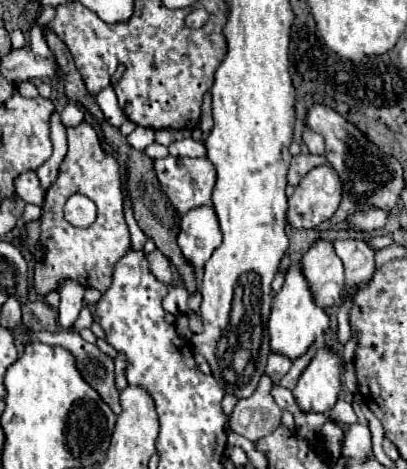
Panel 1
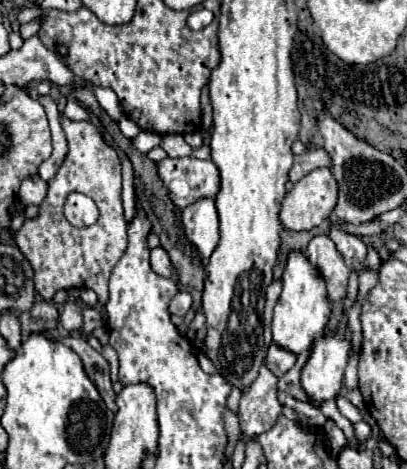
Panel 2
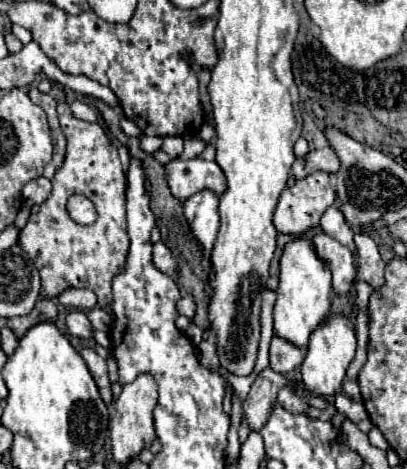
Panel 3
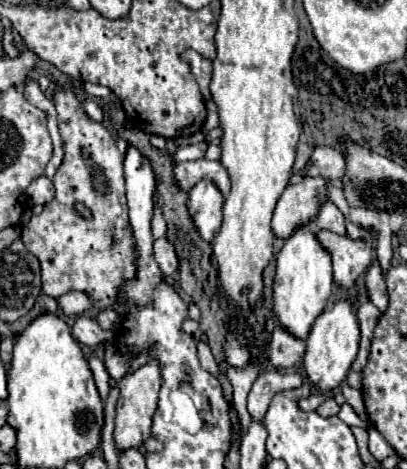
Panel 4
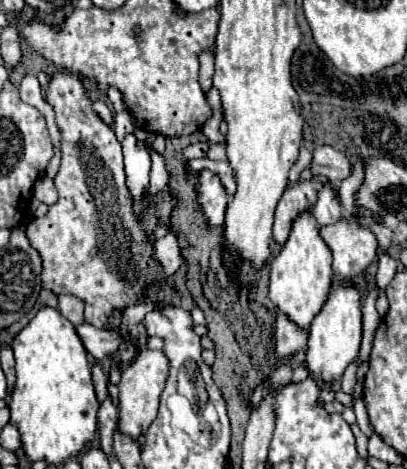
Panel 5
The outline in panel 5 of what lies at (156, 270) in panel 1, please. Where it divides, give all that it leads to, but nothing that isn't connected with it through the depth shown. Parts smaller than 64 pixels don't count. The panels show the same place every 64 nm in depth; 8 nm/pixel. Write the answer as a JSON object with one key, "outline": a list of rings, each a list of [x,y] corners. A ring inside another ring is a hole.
{"outline":[[[168,232],[164,238],[156,240],[154,252],[156,252],[156,258],[160,260],[164,272],[168,272],[170,276],[184,264],[184,256],[182,256],[182,248],[180,248],[176,232]]]}

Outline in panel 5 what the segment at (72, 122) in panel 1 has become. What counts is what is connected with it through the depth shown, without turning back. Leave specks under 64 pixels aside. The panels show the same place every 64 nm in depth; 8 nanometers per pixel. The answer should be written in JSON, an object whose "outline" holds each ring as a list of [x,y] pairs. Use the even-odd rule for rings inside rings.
{"outline":[[[96,100],[94,102],[94,112],[108,124],[108,126],[114,126],[114,112],[108,108],[108,104],[104,100]]]}

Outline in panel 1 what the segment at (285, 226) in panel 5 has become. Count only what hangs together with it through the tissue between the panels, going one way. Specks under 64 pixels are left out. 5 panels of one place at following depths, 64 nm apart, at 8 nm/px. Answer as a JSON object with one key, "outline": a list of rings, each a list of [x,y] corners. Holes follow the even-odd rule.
{"outline":[[[332,166],[312,168],[288,198],[286,220],[292,228],[316,228],[332,218],[340,204],[342,184]]]}

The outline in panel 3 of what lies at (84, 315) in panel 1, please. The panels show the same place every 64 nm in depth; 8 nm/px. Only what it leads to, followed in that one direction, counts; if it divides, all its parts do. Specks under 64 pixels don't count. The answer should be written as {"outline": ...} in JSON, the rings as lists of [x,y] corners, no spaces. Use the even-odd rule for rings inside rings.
{"outline":[[[96,307],[90,310],[87,316],[94,330],[110,331],[110,325],[113,319],[109,309]]]}

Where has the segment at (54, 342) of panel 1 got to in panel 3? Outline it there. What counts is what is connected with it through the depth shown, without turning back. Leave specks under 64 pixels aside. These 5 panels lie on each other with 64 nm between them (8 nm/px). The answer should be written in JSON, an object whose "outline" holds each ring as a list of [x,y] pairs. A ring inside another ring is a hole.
{"outline":[[[84,348],[82,350],[82,358],[86,360],[88,364],[88,370],[92,374],[92,378],[96,380],[96,386],[100,390],[100,396],[106,404],[110,404],[110,398],[112,398],[112,392],[110,392],[110,382],[108,382],[108,366],[106,366],[106,360],[100,358],[92,348]]]}

